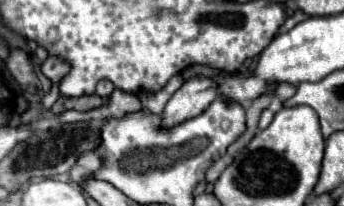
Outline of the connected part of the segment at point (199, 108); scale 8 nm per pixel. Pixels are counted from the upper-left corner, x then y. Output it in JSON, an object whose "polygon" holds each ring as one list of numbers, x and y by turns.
{"polygon":[[191,77,175,91,175,95,165,105,161,115,163,125,173,127,187,119,193,119,199,113,203,113,215,99,217,93,213,93,213,77]]}

